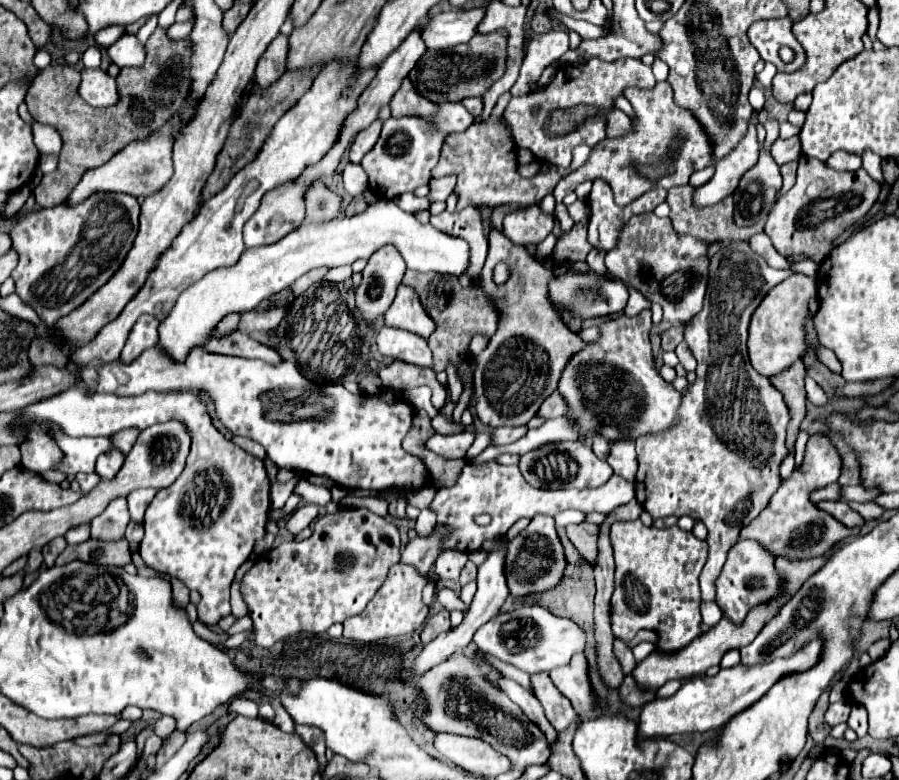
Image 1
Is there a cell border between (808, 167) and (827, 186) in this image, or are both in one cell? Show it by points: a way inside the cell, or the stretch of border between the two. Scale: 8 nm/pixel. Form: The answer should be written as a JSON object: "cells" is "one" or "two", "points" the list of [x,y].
{"cells":"one","points":[[828,179]]}

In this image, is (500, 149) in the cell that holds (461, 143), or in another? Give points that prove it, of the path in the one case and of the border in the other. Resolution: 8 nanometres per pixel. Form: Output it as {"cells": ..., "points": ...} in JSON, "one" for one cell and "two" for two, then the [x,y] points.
{"cells":"one","points":[[480,148]]}

